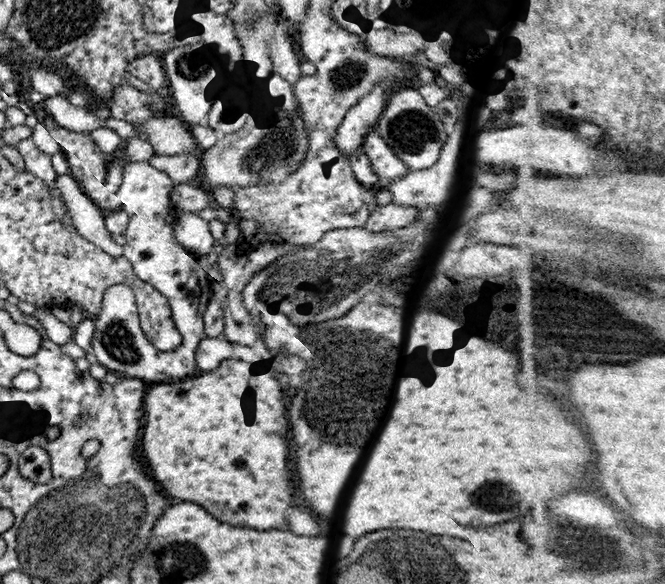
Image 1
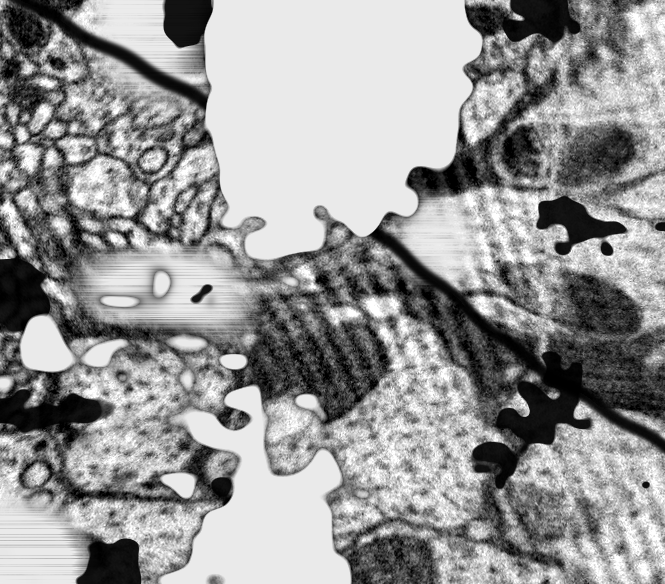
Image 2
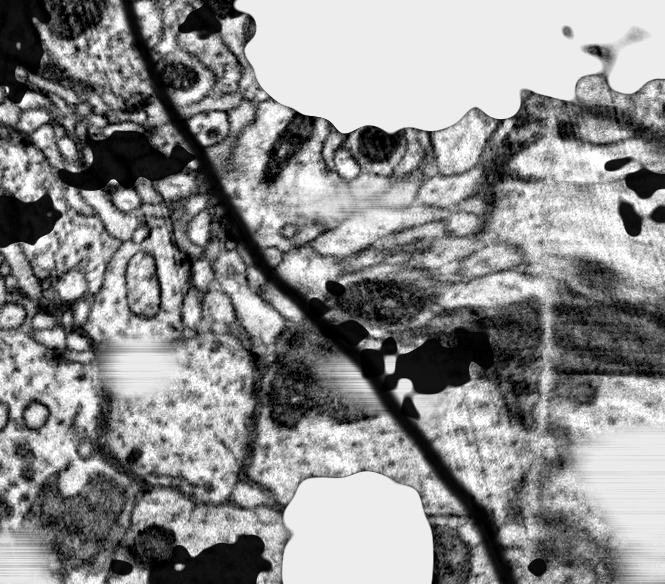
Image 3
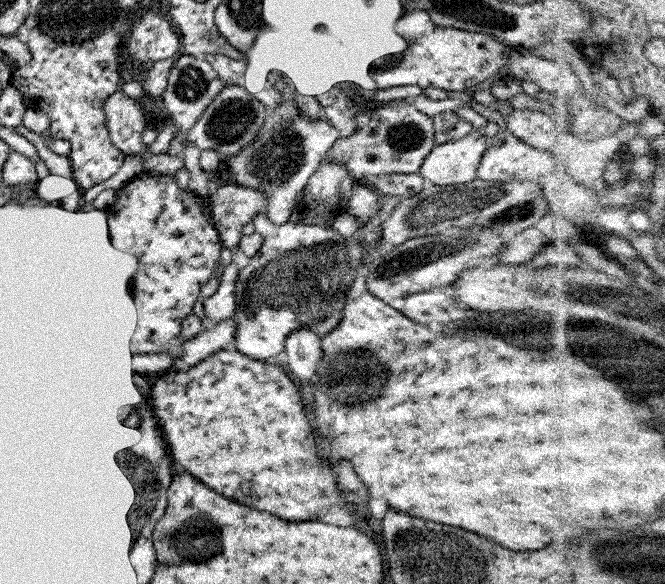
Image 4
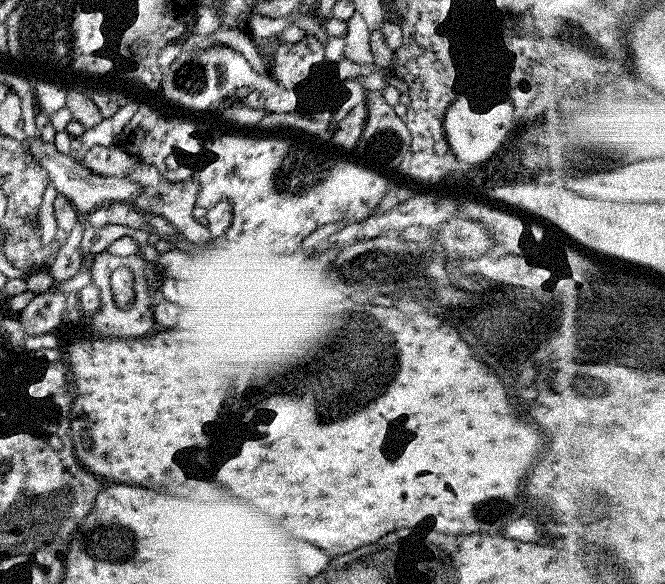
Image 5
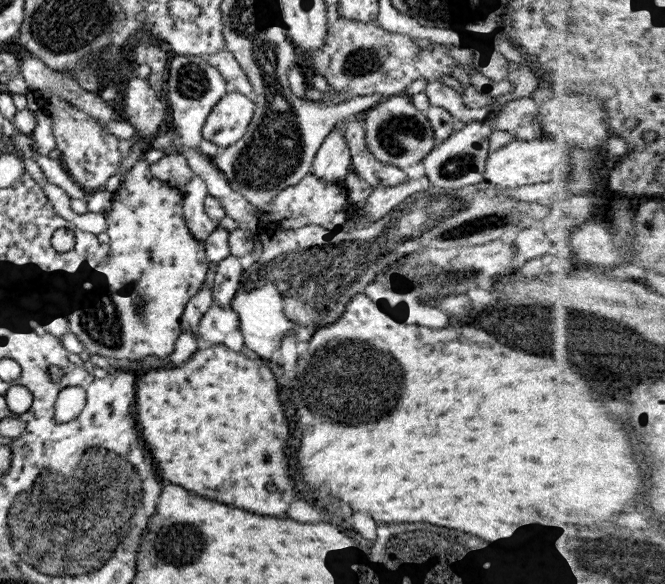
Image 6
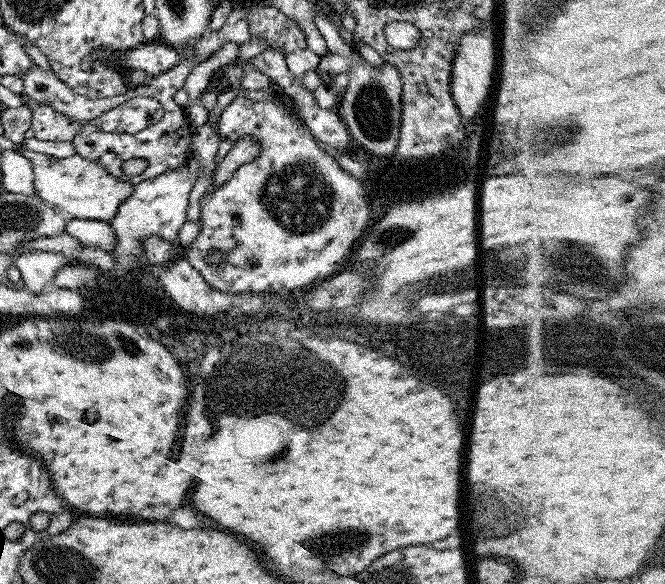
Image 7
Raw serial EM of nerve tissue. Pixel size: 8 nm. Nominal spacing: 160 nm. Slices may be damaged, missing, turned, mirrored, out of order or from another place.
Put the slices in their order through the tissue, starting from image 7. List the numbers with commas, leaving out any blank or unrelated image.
7, 2, 5, 3, 1, 6, 4

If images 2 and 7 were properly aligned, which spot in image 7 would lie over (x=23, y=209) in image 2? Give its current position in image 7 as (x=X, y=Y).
(x=19, y=202)

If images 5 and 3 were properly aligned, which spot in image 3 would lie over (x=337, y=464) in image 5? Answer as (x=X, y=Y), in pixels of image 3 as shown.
(x=345, y=463)

